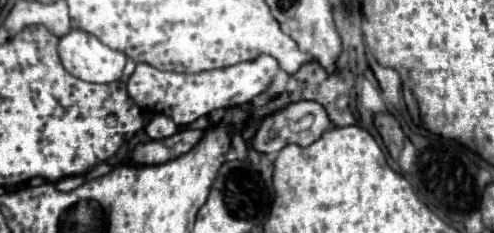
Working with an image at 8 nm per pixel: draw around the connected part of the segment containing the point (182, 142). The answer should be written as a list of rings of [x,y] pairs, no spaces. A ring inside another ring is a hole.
[[[177,131],[171,137],[159,139],[159,141],[147,141],[135,145],[131,153],[129,165],[161,165],[171,159],[181,157],[183,153],[191,151],[195,143],[201,139],[203,131]]]

